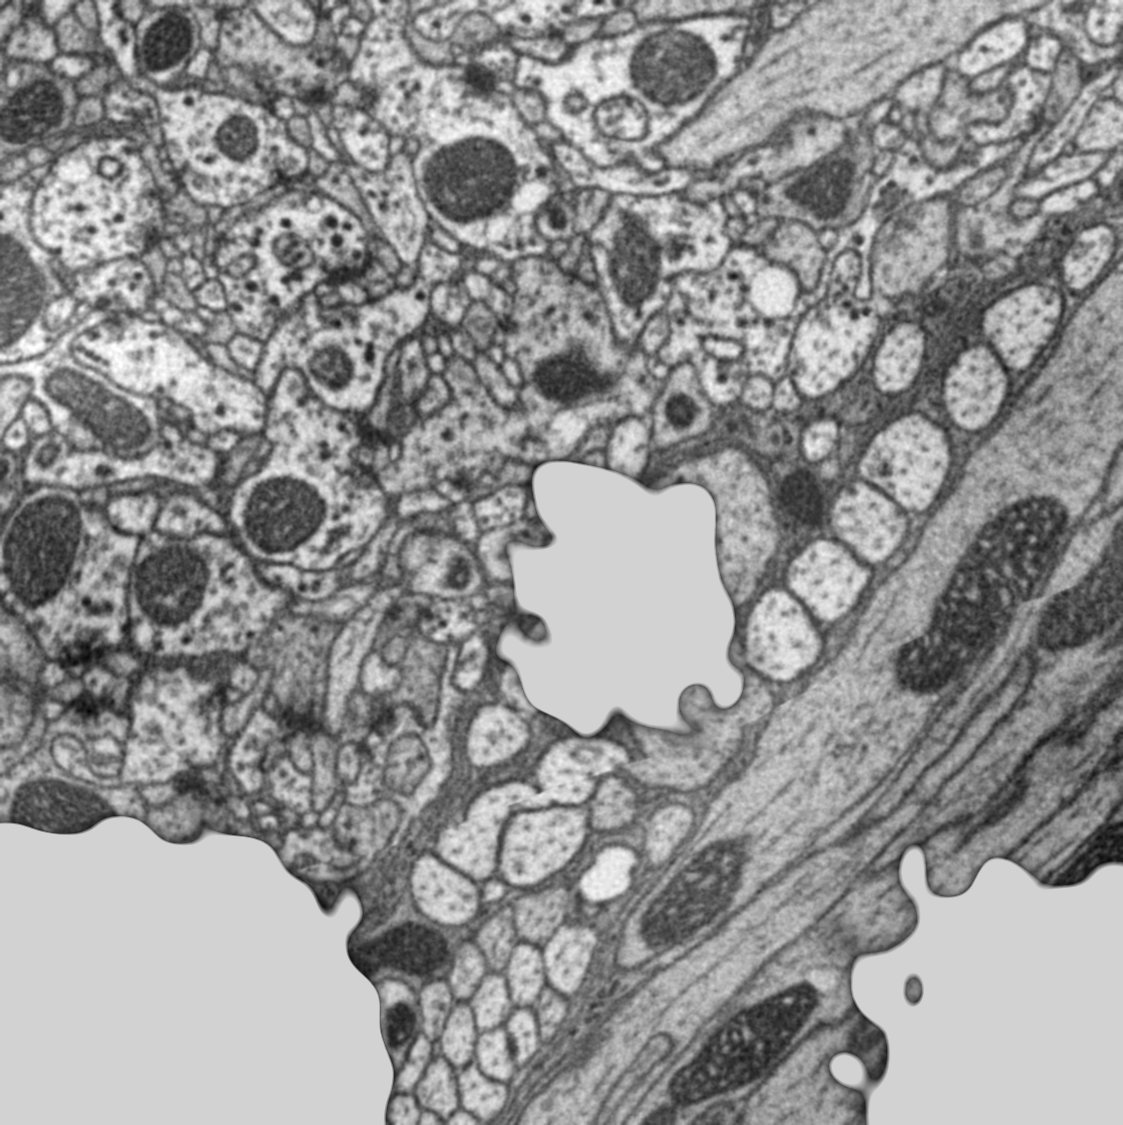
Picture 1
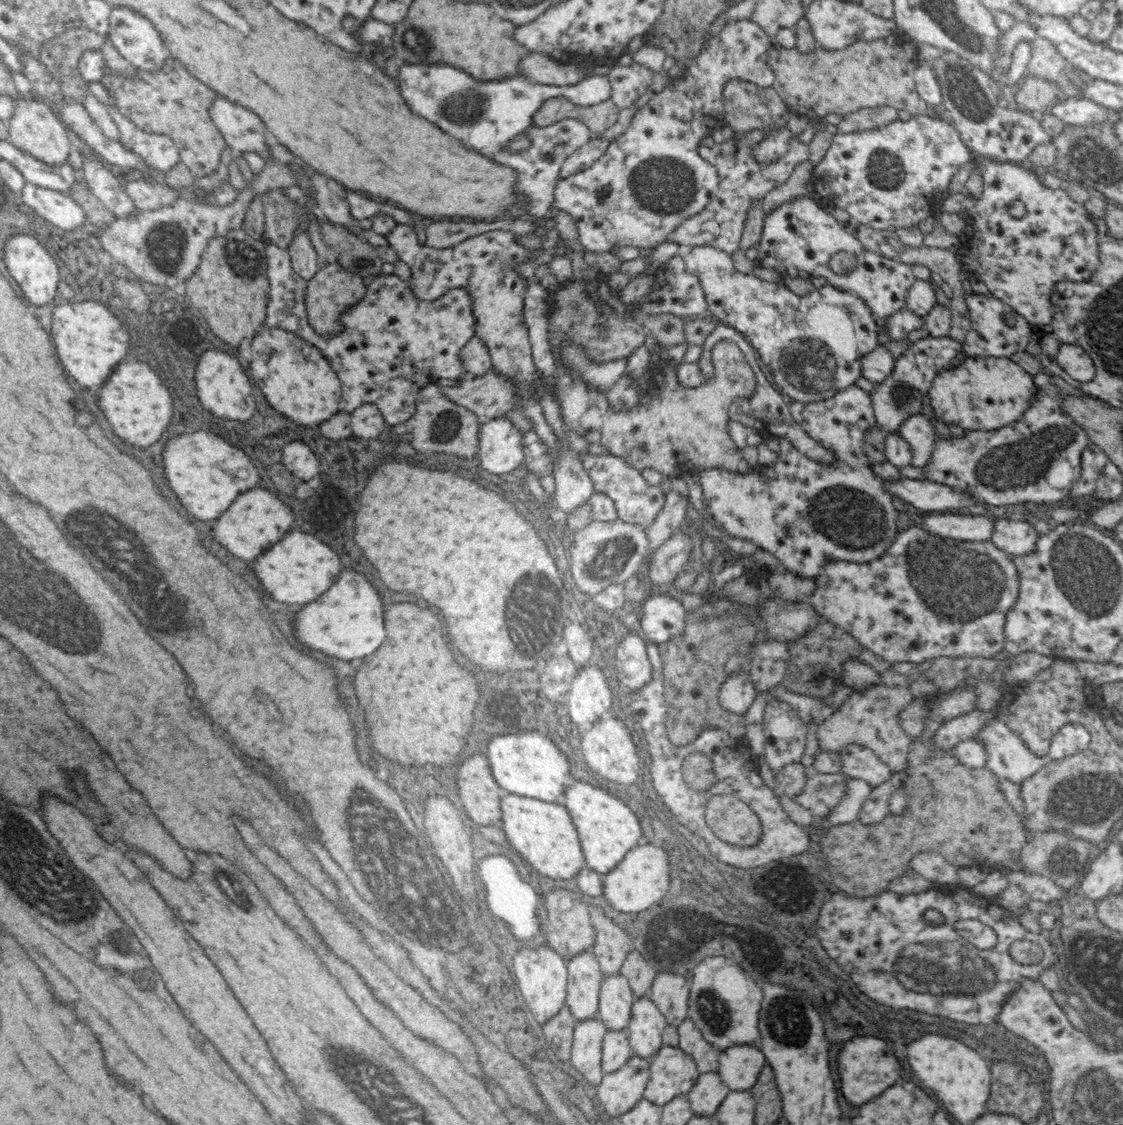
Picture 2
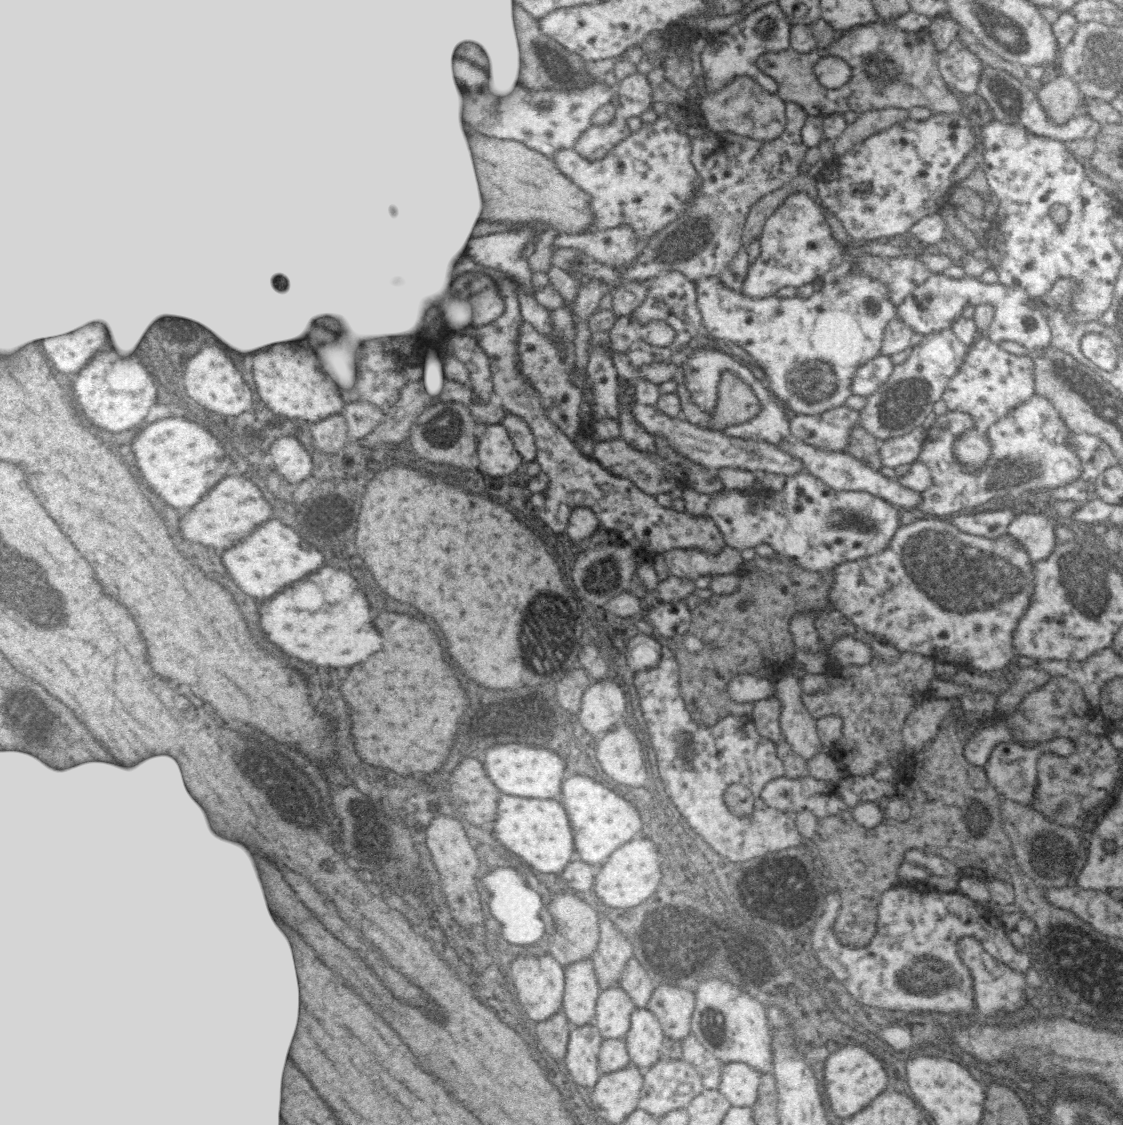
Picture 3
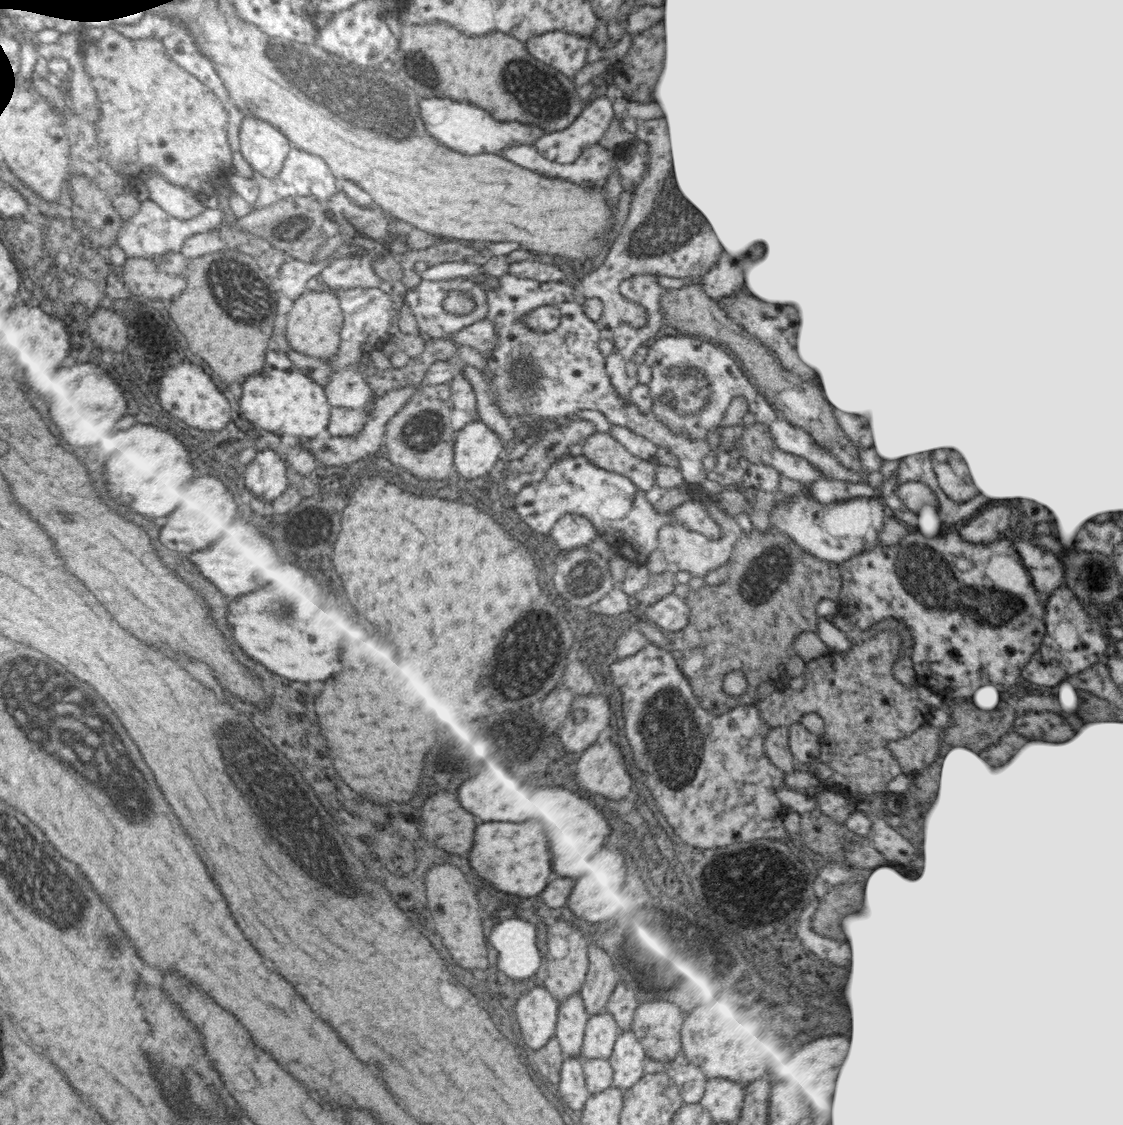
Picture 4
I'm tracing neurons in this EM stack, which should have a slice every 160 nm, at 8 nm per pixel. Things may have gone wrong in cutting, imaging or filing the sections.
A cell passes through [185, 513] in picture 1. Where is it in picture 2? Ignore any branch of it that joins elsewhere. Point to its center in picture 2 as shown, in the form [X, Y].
[968, 528]

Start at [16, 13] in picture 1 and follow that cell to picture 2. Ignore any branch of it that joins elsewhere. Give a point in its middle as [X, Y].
[1104, 15]

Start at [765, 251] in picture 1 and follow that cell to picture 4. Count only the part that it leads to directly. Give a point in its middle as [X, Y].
[315, 325]

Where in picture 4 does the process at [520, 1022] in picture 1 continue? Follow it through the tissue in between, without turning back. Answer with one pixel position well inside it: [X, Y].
[572, 1087]

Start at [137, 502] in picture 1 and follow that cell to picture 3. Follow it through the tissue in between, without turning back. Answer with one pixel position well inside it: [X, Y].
[1038, 534]

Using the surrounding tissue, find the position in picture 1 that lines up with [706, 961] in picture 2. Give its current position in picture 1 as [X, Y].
[397, 993]

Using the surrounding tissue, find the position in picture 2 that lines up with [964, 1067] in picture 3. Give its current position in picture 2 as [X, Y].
[976, 1060]

